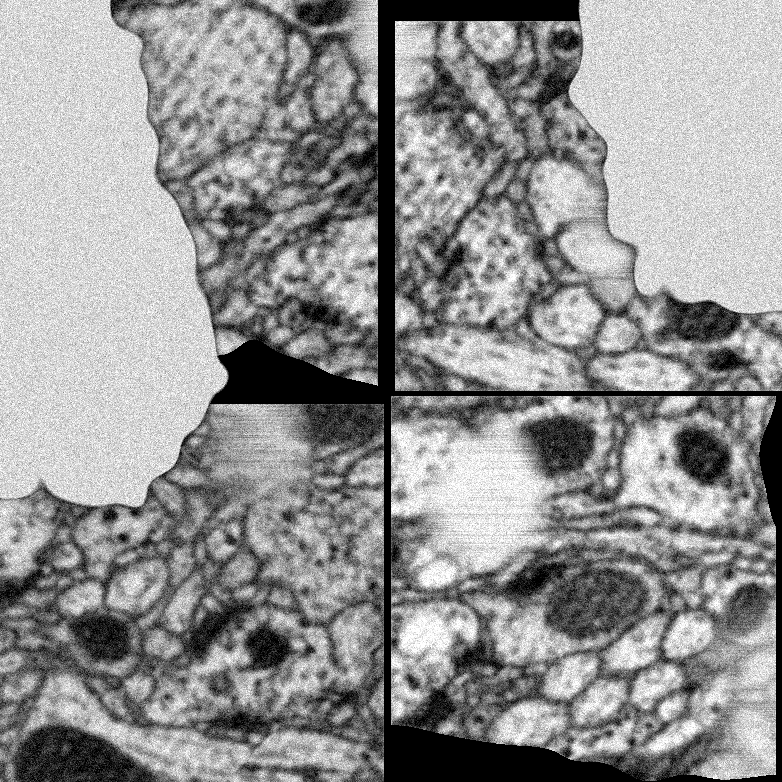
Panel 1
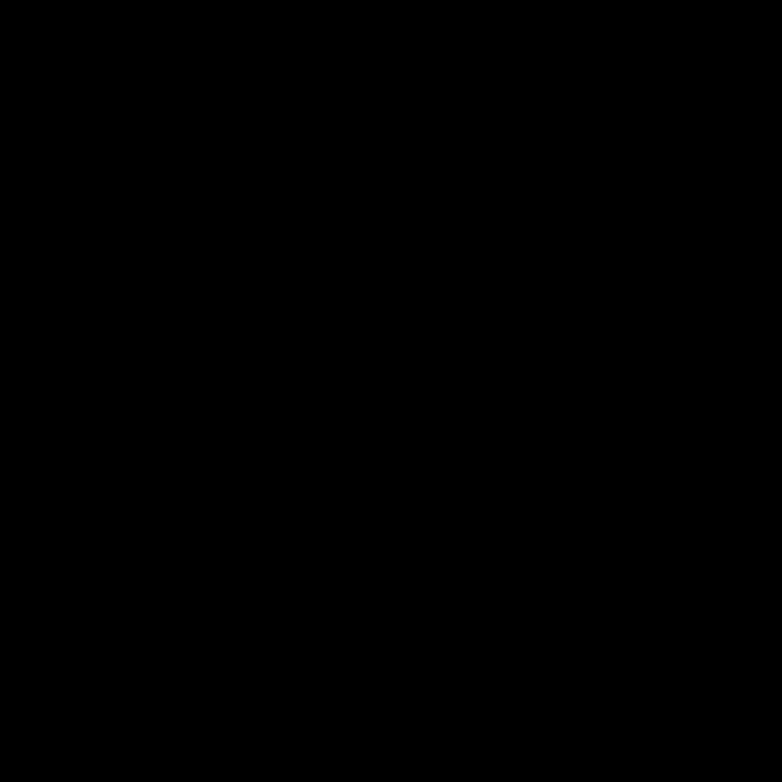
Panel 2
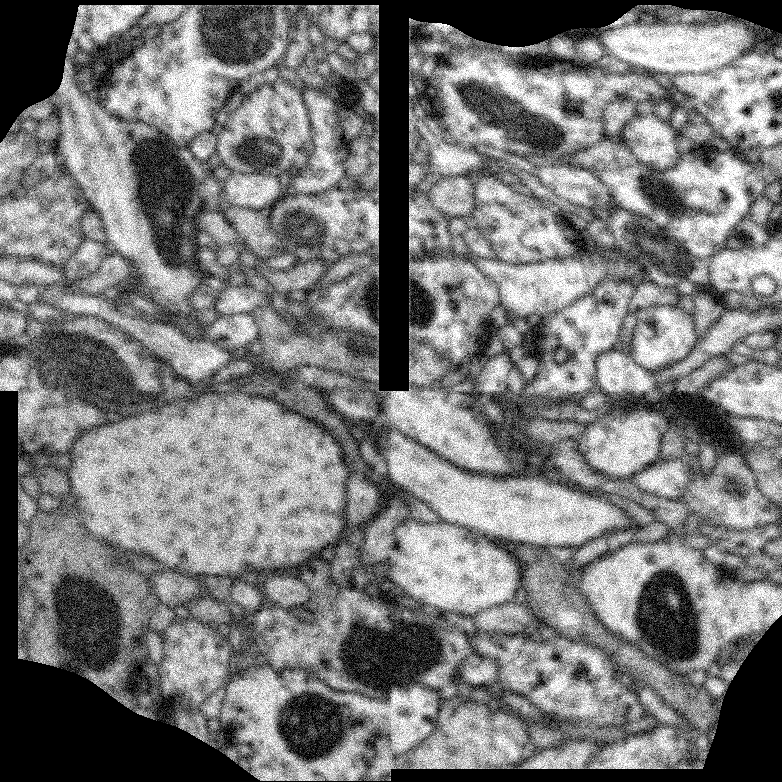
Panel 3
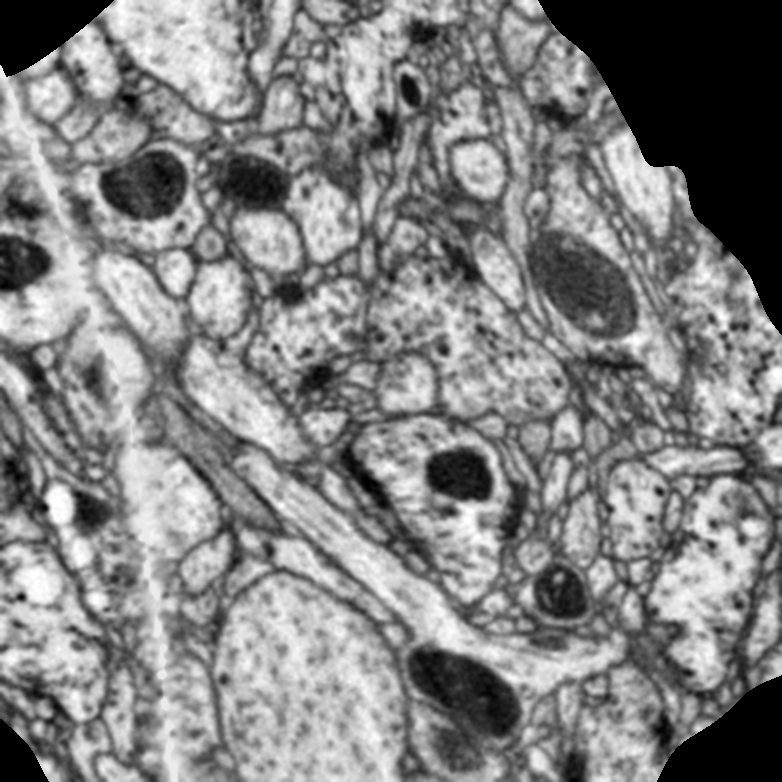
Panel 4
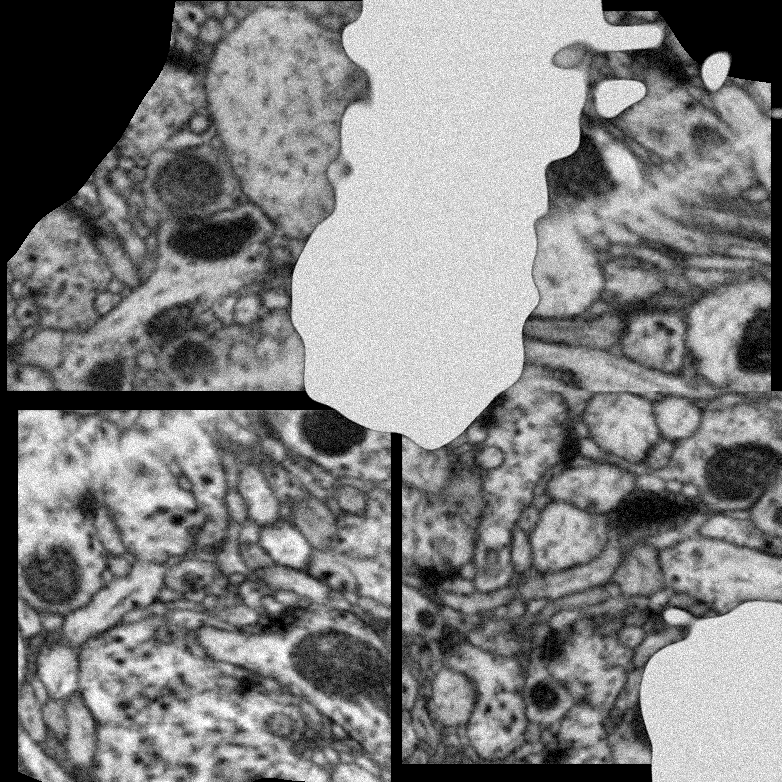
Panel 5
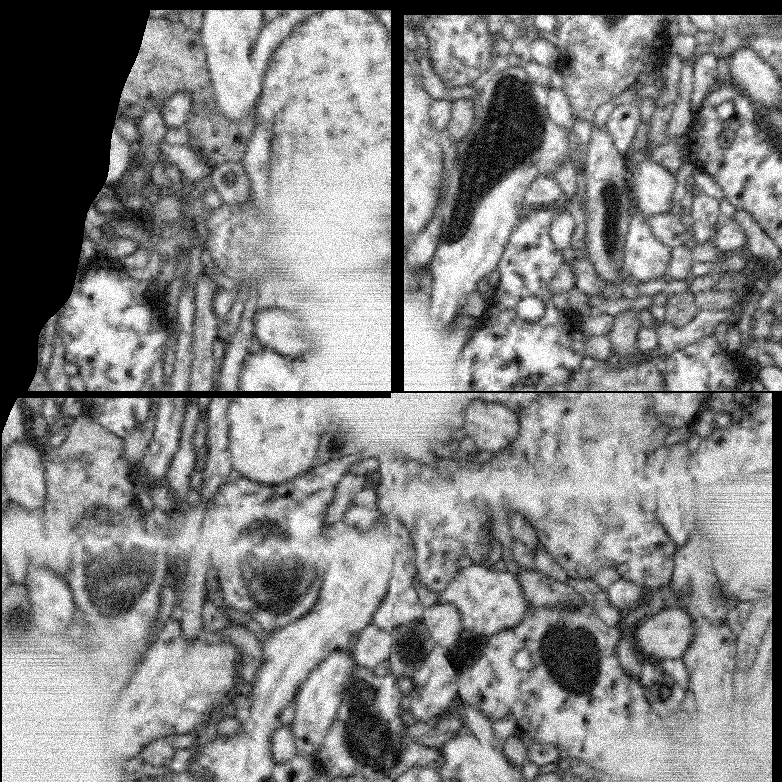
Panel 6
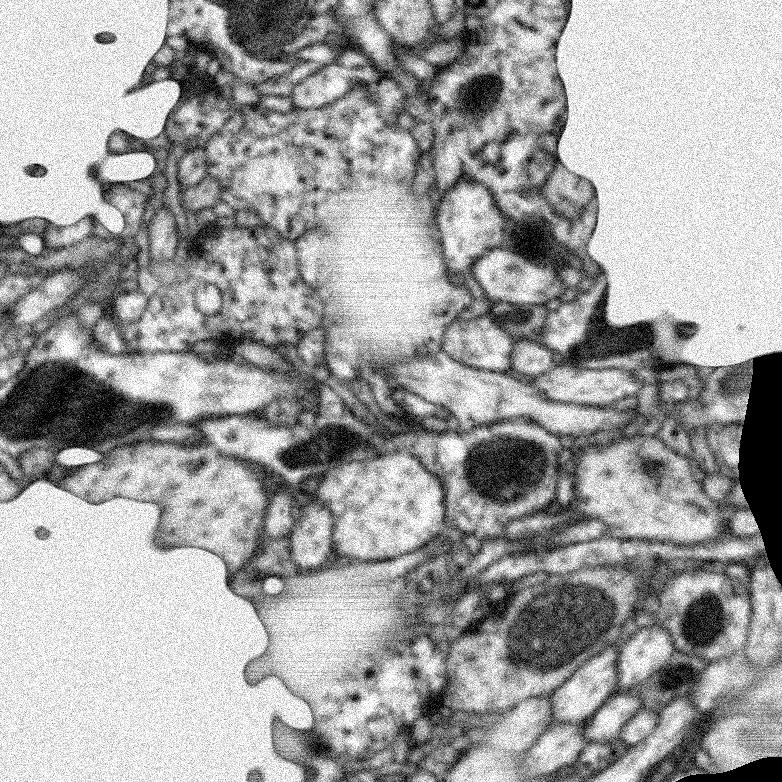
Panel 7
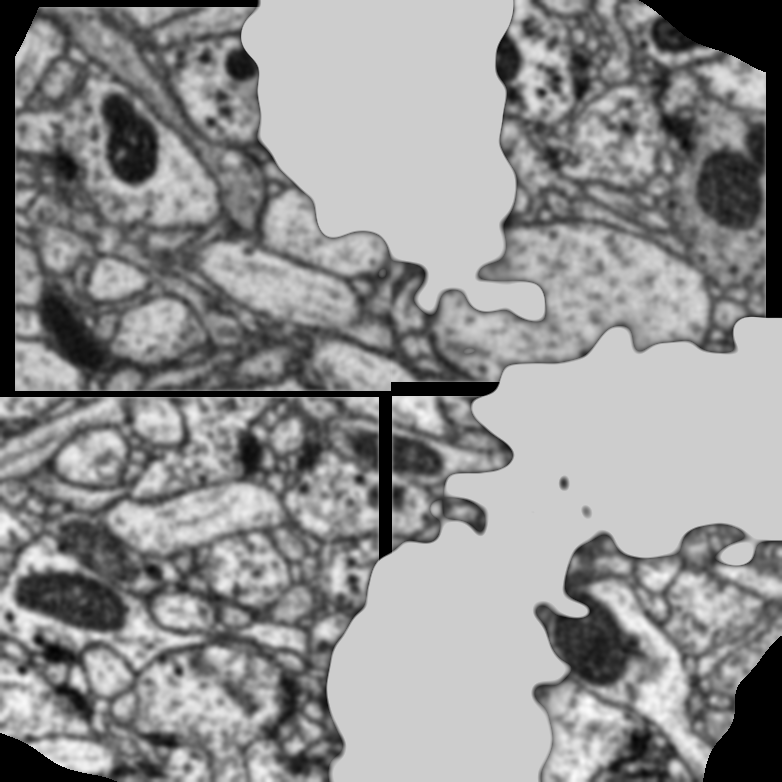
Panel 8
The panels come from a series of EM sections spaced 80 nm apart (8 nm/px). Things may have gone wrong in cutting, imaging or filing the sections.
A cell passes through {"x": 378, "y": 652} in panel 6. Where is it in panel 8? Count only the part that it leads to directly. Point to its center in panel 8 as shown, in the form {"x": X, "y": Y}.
{"x": 115, "y": 279}

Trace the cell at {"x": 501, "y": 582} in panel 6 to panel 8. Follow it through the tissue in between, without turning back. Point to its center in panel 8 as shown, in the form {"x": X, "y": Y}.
{"x": 97, "y": 457}

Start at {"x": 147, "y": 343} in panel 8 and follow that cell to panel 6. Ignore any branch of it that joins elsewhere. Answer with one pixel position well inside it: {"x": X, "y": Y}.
{"x": 400, "y": 595}

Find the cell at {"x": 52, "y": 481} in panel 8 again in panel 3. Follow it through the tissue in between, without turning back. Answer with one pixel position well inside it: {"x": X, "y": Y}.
{"x": 647, "y": 295}

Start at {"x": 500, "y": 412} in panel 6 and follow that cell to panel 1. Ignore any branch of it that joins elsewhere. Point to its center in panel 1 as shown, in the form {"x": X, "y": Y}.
{"x": 358, "y": 633}

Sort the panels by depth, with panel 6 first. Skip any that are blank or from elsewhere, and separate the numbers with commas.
6, 7, 1, 4, 5, 3, 8

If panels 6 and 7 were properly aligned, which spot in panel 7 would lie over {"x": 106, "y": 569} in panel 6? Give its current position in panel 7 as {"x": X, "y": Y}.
{"x": 578, "y": 629}

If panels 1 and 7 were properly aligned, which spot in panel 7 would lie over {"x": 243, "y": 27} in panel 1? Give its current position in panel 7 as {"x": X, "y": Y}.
{"x": 223, "y": 476}

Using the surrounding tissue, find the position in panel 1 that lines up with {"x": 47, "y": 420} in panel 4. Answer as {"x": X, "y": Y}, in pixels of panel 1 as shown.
{"x": 567, "y": 515}

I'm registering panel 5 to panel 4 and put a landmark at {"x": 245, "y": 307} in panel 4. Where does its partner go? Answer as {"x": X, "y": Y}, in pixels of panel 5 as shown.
{"x": 593, "y": 426}

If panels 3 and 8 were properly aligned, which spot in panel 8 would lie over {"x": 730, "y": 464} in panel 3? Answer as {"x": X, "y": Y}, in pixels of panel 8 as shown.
{"x": 60, "y": 287}

